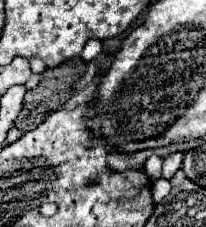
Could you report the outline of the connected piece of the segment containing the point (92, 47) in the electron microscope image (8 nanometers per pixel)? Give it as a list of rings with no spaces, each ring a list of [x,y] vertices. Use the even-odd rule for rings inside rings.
[[[91,39],[91,41],[87,41],[87,45],[85,45],[81,57],[83,57],[83,61],[93,61],[99,53],[101,53],[101,41]]]

